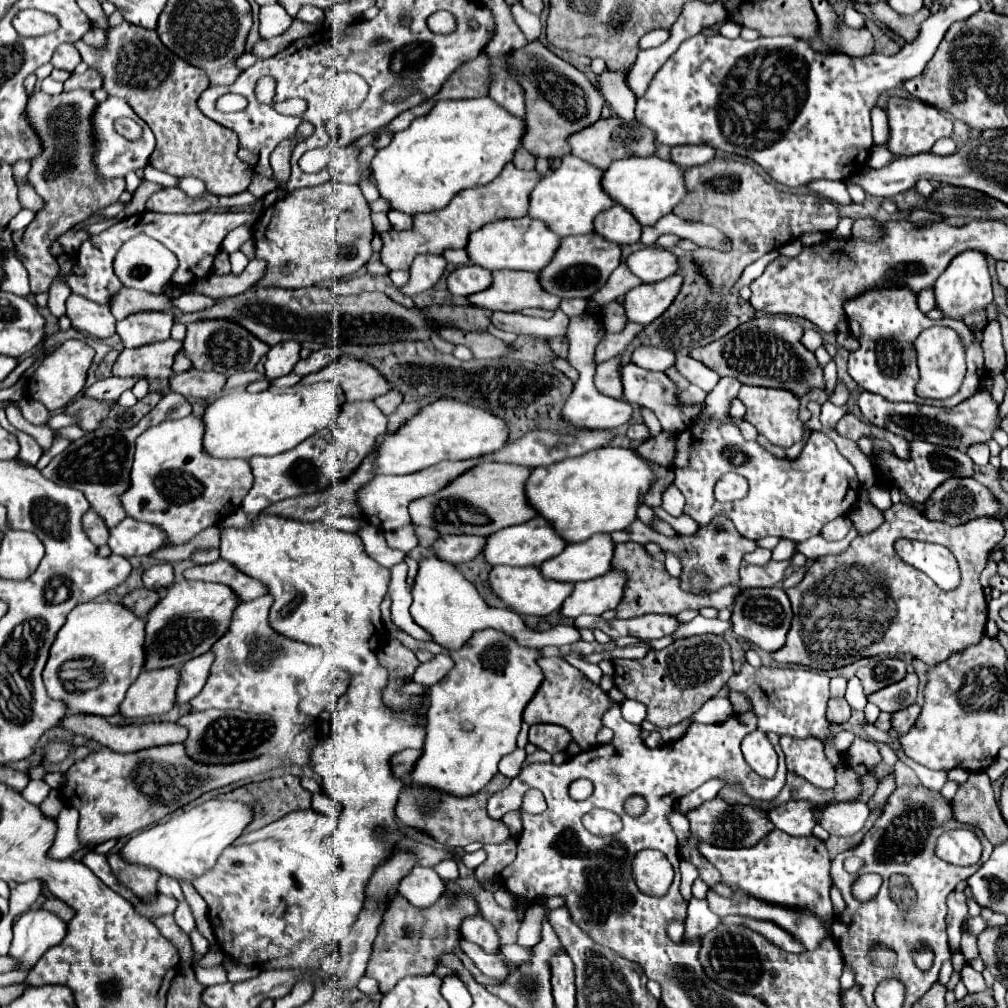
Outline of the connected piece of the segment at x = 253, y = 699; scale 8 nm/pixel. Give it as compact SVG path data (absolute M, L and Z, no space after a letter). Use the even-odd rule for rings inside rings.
M265 594L257 600L241 602L233 614L233 624L229 632L213 644L213 654L217 660L213 662L211 676L201 690L199 696L191 700L193 710L209 710L209 708L223 708L223 710L243 710L243 712L255 712L255 714L271 714L271 716L285 716L285 718L299 718L299 702L307 694L307 680L311 678L313 670L319 666L323 654L321 648L315 648L311 644L303 644L291 638L285 638L283 634L275 632L269 626L269 608L273 604L273 596Z

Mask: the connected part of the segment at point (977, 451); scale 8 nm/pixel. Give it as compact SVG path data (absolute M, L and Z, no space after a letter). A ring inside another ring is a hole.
M975 444L973 448L967 450L967 456L977 464L977 466L985 466L989 462L989 448L987 444Z

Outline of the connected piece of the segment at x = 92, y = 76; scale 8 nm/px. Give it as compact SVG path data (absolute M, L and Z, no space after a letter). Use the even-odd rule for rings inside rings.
M91 68L85 72L85 74L73 74L67 82L65 82L65 90L69 92L69 90L77 90L77 88L85 88L85 90L89 90L89 92L93 92L93 90L97 90L97 88L101 88L101 84L103 84L103 80L101 80L101 76L97 74L97 72L93 72Z

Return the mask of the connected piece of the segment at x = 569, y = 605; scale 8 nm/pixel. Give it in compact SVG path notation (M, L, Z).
M611 570L597 580L577 582L573 594L561 606L561 616L577 618L581 614L603 614L605 610L617 608L623 598L627 584L627 574L621 570Z

